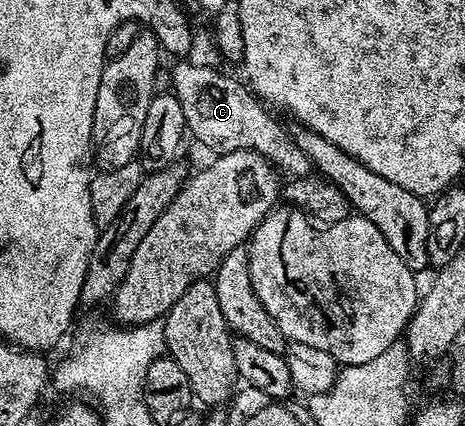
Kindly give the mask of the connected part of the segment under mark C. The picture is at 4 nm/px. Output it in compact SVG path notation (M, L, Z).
M179 62L171 68L172 78L173 78L173 95L177 97L177 99L181 102L181 110L185 114L185 122L187 123L186 131L188 133L191 132L195 135L195 140L199 144L204 144L205 147L211 151L211 154L222 154L225 152L232 152L233 150L241 150L242 148L251 148L257 154L261 154L270 164L274 164L276 169L284 177L294 178L296 176L310 176L313 172L313 165L311 163L311 159L309 159L305 154L301 154L301 146L297 146L297 142L293 142L293 138L291 137L290 131L285 127L282 128L281 125L278 124L277 121L274 120L273 117L270 116L267 111L269 111L268 105L264 103L264 101L260 100L258 96L255 95L254 92L251 91L250 87L242 79L234 80L231 76L226 76L223 72L218 72L215 68L210 68L207 64L183 64L187 62Z

